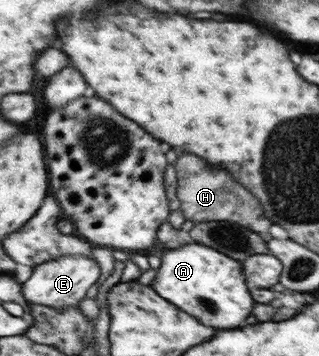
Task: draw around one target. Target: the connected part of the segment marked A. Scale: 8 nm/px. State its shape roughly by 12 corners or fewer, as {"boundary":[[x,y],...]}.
{"boundary":[[205,244],[167,250],[152,287],[205,326],[239,328],[243,264]]}

